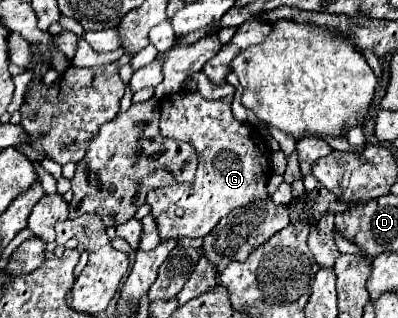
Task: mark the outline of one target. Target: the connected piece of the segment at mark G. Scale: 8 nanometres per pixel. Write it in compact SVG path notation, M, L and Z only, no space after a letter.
M182 90L164 96L160 100L160 134L192 144L198 154L198 170L192 184L160 188L150 192L146 198L148 204L154 206L152 216L156 220L160 240L172 240L182 236L204 238L230 210L246 206L254 200L268 198L266 184L270 178L270 152L266 148L266 142L256 128L234 120L230 104L232 104L232 96L224 96L220 100L206 100L200 96L200 92L182 92Z

